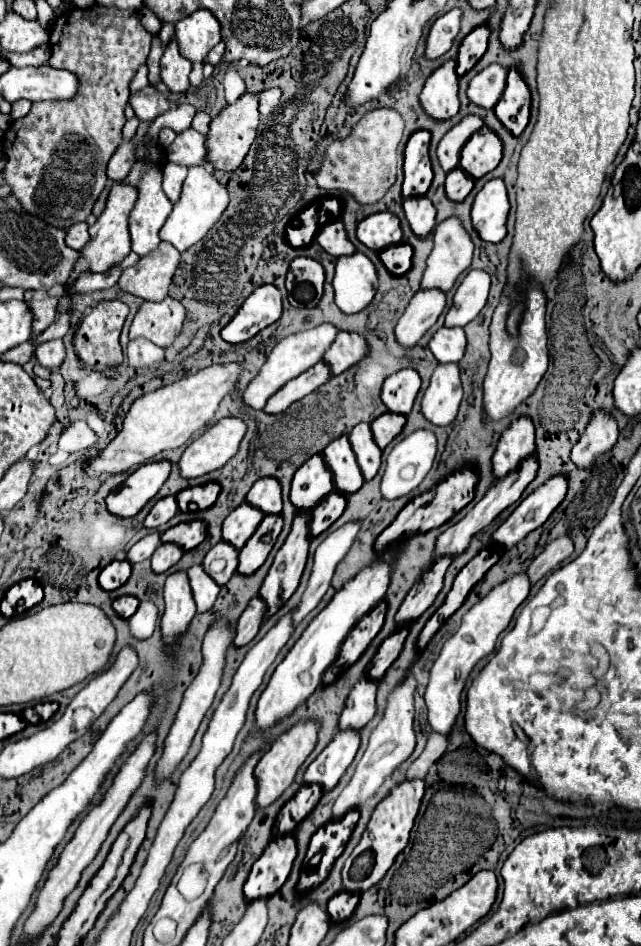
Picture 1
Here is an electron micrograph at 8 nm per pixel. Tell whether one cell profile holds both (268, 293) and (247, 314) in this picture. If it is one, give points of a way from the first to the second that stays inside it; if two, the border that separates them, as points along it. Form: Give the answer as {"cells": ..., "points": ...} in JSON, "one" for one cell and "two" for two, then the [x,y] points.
{"cells":"one","points":[[258,300]]}

